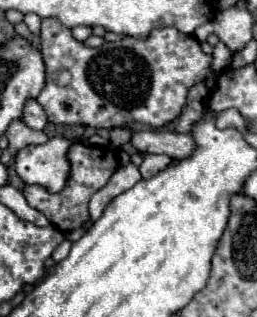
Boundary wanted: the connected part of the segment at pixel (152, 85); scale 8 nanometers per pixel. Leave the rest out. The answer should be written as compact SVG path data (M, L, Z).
M44 18L40 44L46 62L46 86L42 88L36 102L46 110L48 122L52 124L82 124L102 130L130 124L162 128L180 116L188 90L200 84L206 74L210 74L212 66L212 54L204 54L200 42L194 36L182 34L172 26L156 28L146 38L126 36L120 42L106 42L104 46L88 48L84 42L78 42L72 36L72 30L62 26L58 18Z

